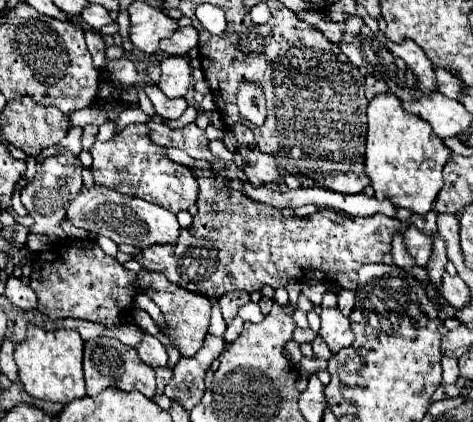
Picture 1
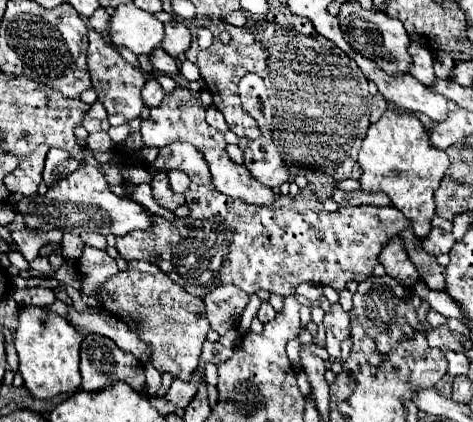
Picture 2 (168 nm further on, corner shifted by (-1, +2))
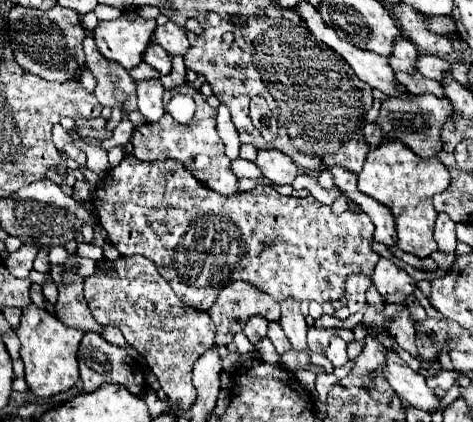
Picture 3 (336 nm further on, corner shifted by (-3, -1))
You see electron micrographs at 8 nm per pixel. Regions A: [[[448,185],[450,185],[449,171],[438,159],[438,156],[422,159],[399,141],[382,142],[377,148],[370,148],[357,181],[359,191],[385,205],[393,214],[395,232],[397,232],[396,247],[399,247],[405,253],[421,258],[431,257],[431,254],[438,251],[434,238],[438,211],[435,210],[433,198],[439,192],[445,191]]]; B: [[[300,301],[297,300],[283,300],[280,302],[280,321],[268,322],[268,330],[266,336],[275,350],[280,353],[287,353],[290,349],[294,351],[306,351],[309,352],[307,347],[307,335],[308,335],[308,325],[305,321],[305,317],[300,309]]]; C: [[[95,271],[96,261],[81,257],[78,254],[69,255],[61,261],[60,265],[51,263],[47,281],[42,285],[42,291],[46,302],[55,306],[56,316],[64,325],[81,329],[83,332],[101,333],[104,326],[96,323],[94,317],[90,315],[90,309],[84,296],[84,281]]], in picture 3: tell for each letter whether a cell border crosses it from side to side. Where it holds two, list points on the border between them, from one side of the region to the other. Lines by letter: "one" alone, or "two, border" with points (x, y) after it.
A: one
B: two, border (278, 321), (286, 335), (292, 348)
C: two, border (49, 273), (58, 290), (55, 306)

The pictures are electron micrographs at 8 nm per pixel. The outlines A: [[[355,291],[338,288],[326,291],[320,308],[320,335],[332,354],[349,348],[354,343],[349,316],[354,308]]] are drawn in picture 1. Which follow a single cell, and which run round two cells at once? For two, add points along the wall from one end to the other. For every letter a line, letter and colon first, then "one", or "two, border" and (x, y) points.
A: two, border (336, 290), (338, 308), (348, 317)

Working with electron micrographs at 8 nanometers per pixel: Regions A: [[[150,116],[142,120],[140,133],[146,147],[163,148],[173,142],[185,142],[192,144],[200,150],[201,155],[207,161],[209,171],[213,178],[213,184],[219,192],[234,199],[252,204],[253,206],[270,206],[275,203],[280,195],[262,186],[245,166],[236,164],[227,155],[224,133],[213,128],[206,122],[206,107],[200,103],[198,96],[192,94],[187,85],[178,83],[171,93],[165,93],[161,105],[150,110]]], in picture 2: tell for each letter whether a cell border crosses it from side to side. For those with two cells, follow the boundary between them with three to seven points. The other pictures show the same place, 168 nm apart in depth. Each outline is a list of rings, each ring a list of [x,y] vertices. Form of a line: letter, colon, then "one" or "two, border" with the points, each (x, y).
A: one

